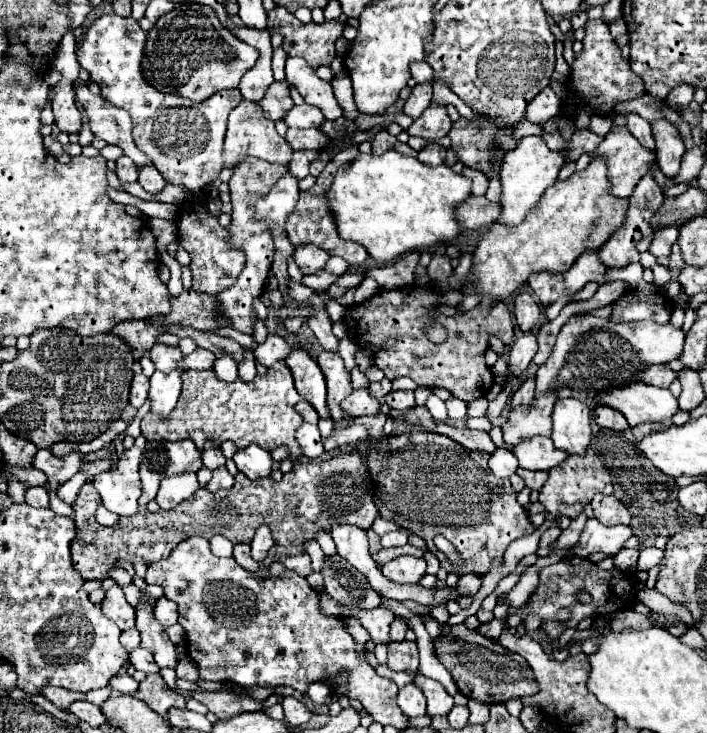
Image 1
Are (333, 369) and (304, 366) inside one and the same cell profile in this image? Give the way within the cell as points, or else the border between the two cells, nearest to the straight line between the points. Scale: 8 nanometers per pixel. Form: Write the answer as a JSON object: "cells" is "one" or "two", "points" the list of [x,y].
{"cells":"two","points":[[317,360],[318,366],[320,366],[320,368],[322,369],[326,381],[326,402],[328,405],[328,410],[330,411],[331,418]]}

